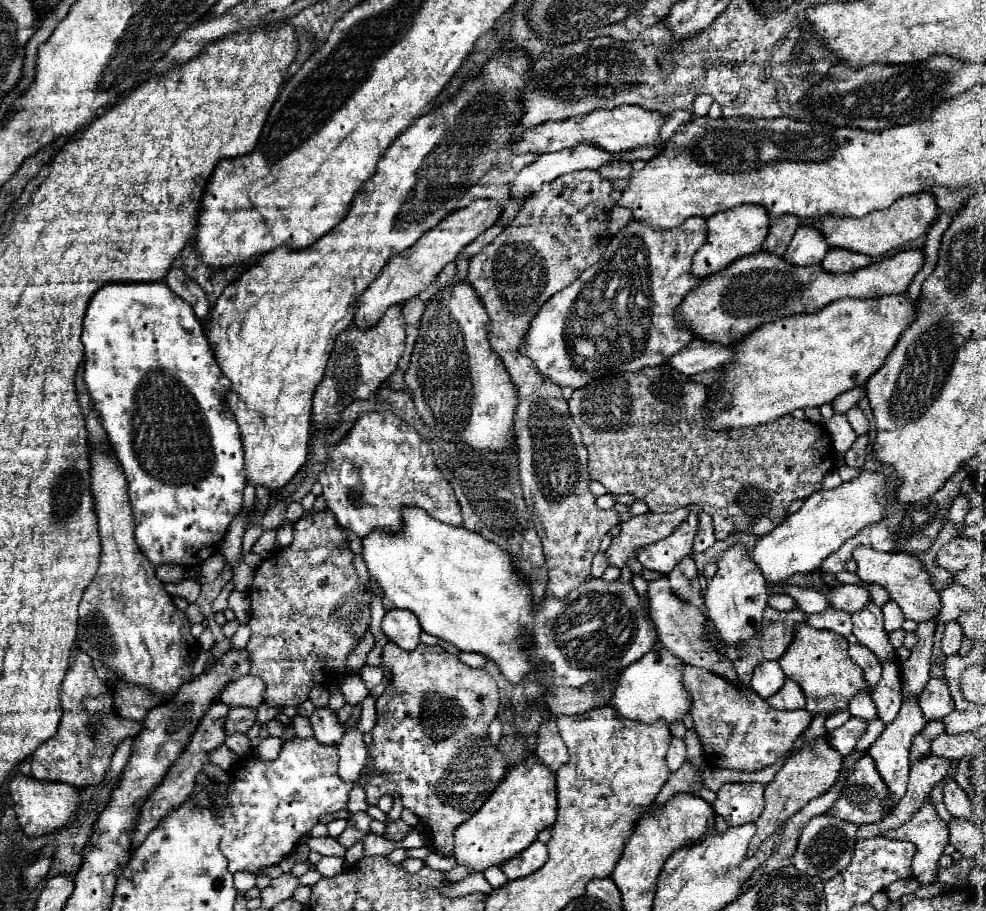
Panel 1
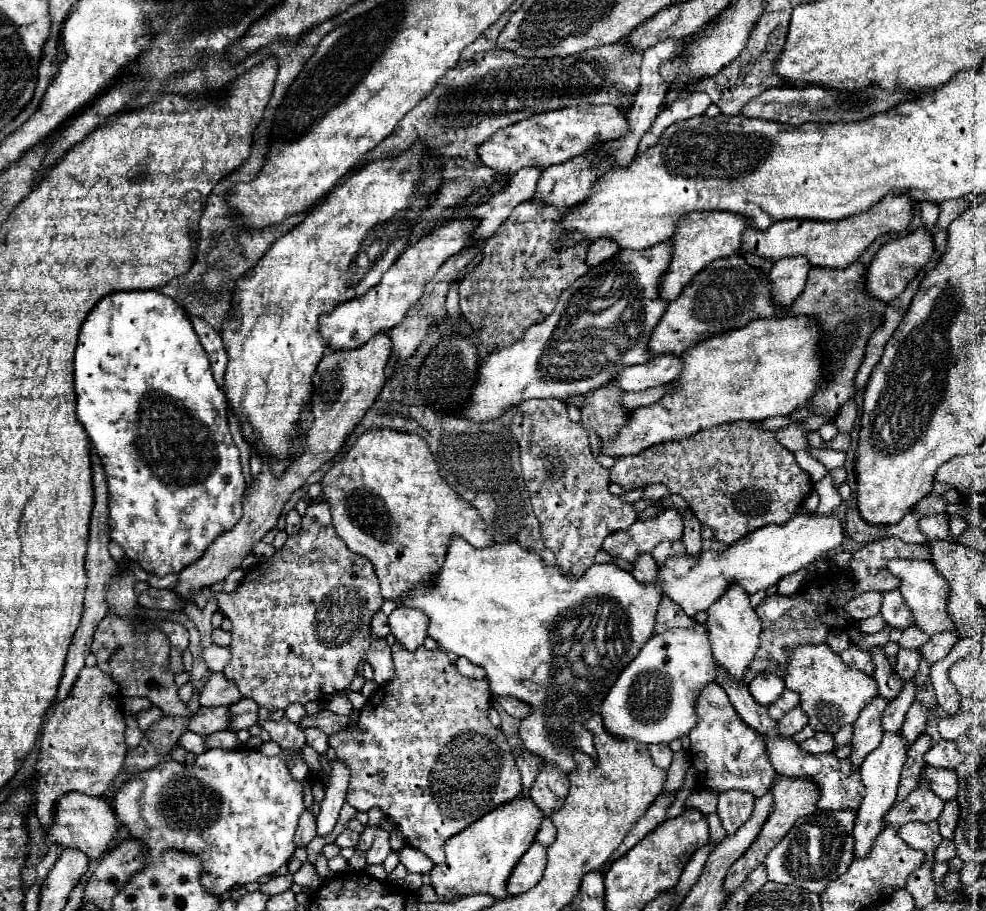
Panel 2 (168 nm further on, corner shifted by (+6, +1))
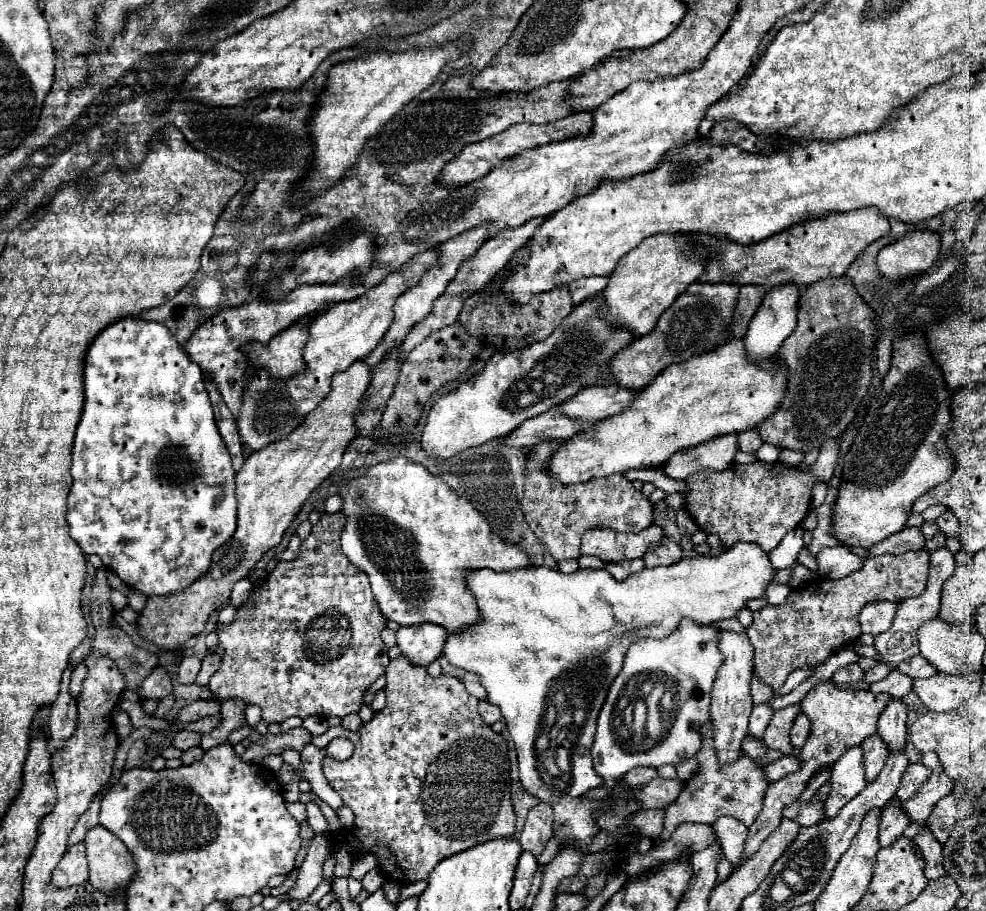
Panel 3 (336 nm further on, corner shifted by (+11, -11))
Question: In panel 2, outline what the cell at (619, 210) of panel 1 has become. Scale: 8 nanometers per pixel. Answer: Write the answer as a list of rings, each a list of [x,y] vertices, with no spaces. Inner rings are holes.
[[[609,239],[595,241],[595,243],[591,243],[589,253],[587,253],[587,265],[589,265],[589,267],[601,265],[603,261],[615,257],[617,251],[619,251],[619,245],[617,245],[615,241],[609,241]]]

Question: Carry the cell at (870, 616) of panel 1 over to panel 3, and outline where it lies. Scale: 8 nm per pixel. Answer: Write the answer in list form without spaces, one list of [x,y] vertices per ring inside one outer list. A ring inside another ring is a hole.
[[[892,699],[878,719],[878,733],[888,743],[890,751],[904,749],[906,743],[906,705],[900,699]]]

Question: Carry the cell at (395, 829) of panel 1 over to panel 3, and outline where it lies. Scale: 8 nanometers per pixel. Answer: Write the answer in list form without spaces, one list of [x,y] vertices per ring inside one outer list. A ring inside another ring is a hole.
[[[376,869],[368,871],[368,873],[364,875],[364,879],[362,879],[362,887],[364,887],[368,893],[378,891],[378,889],[382,887],[382,883],[384,883],[384,877],[382,877],[380,871],[376,871]]]

